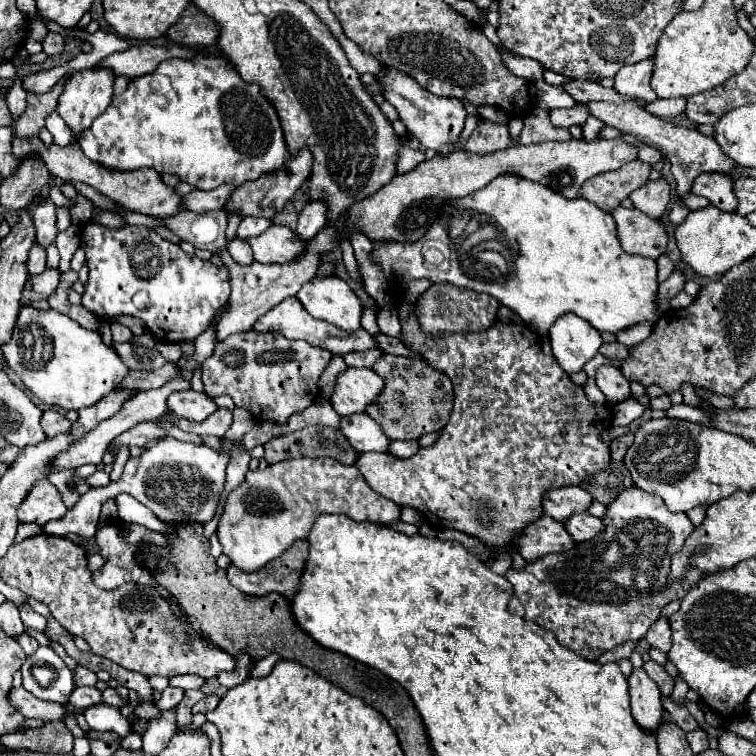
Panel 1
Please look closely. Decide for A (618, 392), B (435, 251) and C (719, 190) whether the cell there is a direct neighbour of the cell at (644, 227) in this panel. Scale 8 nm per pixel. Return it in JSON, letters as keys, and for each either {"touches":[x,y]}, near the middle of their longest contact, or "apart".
{"A":"apart","B":{"touches":[621,245]},"C":"apart"}

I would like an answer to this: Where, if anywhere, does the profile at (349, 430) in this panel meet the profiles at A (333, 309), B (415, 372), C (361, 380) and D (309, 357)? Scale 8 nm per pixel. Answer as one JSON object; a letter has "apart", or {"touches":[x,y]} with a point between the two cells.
{"A":"apart","B":{"touches":[378,425]},"C":{"touches":[353,413]},"D":"apart"}

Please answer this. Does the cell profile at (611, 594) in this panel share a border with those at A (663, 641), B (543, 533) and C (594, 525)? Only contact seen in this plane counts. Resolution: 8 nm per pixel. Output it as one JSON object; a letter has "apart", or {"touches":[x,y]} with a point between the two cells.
{"A":{"touches":[650,626]},"B":{"touches":[552,553]},"C":{"touches":[596,536]}}

